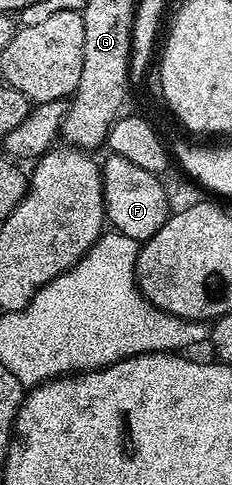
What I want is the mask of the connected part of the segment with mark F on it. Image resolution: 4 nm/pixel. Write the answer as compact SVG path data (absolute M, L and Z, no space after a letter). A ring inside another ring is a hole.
M109 155L100 168L103 183L102 199L105 200L108 224L116 232L127 235L138 243L151 239L151 235L155 235L155 231L163 227L171 212L169 197L161 186L162 178L151 171L143 171L143 167L131 163L131 159L123 159L116 155Z

